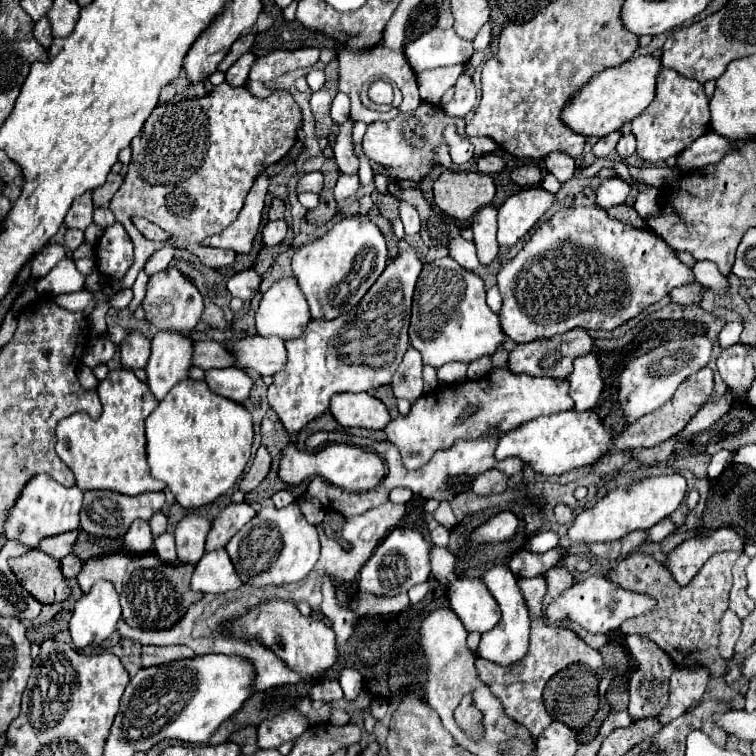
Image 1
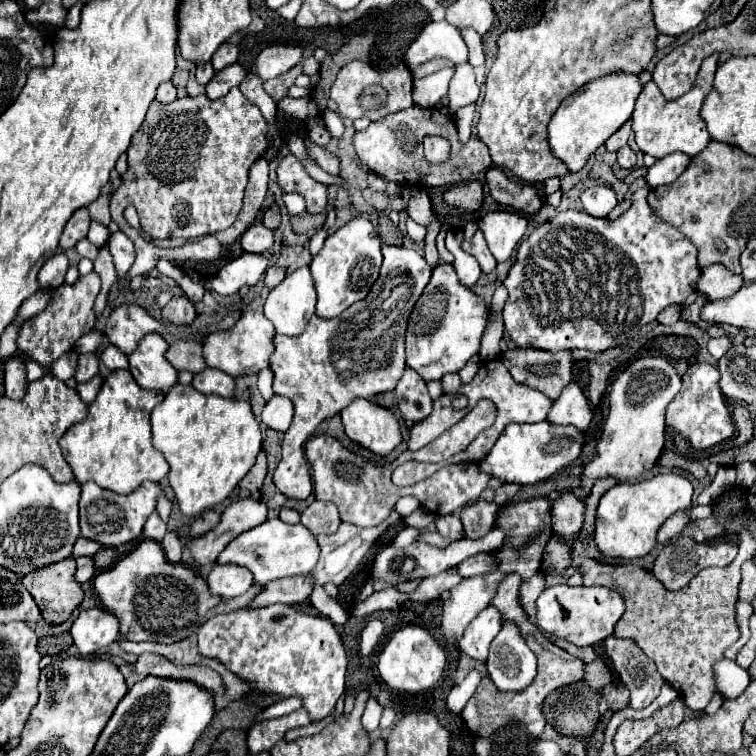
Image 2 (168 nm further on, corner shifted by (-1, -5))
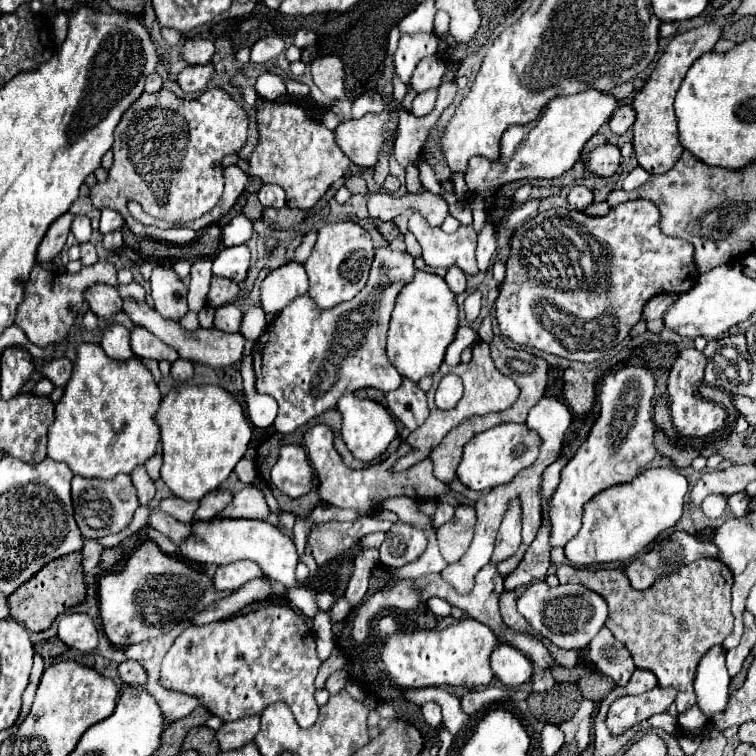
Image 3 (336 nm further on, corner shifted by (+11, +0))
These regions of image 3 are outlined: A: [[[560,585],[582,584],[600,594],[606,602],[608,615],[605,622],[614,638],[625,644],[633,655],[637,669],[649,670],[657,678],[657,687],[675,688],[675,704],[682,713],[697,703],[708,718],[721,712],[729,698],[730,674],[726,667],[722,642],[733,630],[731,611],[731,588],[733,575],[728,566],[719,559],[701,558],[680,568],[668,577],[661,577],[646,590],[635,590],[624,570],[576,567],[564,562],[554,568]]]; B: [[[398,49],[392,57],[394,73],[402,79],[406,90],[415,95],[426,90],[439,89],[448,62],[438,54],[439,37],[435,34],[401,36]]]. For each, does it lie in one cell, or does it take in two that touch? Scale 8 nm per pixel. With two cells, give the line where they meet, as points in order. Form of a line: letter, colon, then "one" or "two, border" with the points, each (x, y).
A: two, border (721, 645), (714, 645), (699, 660), (696, 666), (693, 678), (693, 691), (697, 702)
B: two, border (436, 55), (424, 57), (415, 66), (406, 86)

